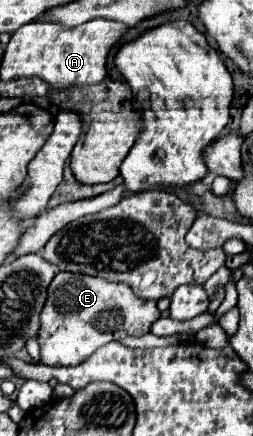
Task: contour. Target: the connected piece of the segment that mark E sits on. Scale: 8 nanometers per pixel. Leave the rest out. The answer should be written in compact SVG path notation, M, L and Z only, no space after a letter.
M59 272L51 282L41 316L41 330L37 336L41 344L41 360L47 366L81 364L91 356L91 352L111 340L147 334L159 316L161 312L157 310L157 302L139 298L129 284Z

